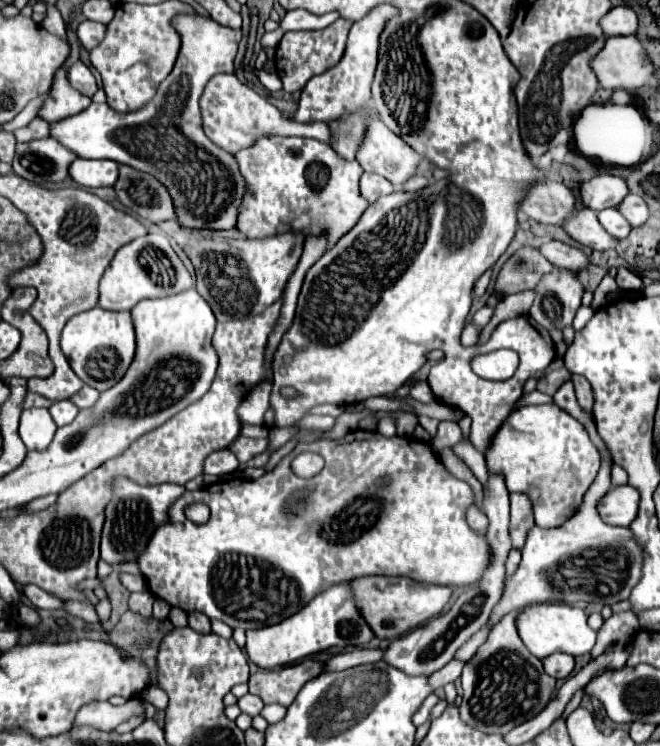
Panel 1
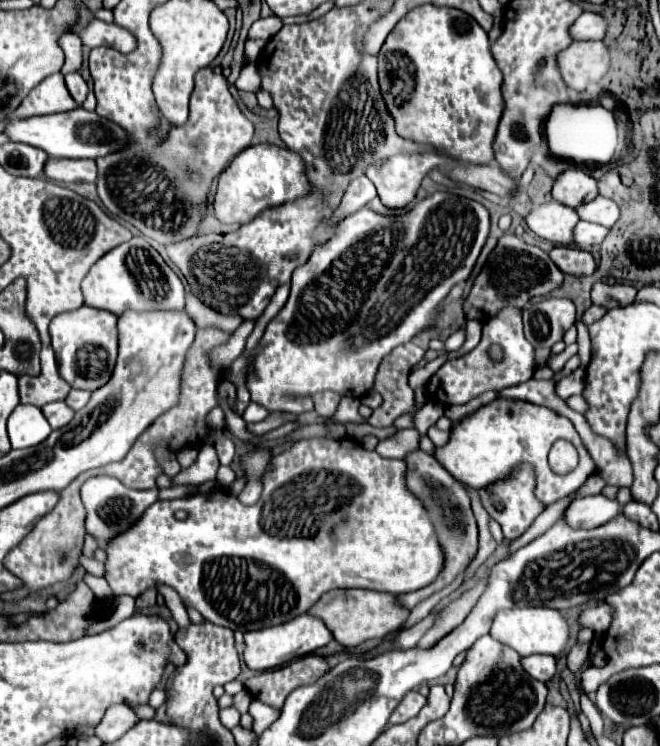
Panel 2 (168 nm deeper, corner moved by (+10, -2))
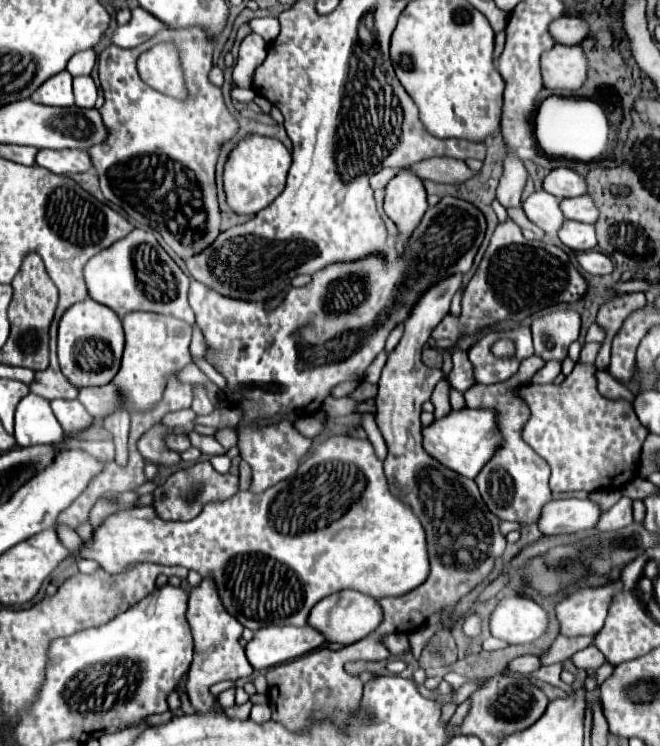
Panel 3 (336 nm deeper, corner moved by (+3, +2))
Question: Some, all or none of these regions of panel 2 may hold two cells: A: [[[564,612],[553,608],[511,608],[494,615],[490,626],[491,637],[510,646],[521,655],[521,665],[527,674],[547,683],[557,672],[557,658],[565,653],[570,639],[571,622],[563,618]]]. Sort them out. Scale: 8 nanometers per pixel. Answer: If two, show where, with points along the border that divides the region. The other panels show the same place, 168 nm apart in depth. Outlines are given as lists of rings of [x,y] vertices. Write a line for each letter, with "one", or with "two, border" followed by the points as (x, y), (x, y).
A: two, border (522, 657), (531, 654), (549, 654), (556, 658)

